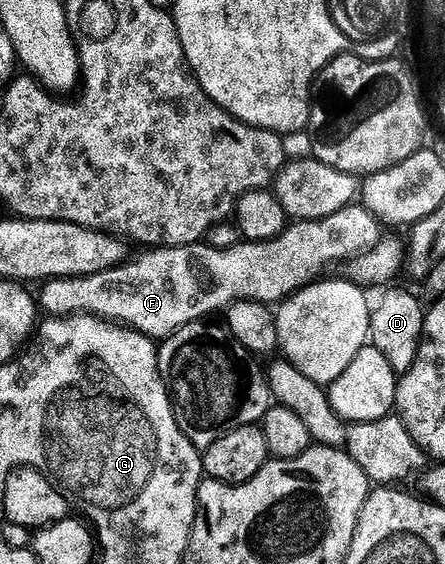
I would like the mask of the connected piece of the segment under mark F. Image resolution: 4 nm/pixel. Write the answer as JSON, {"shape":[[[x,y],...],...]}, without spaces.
{"shape":[[[355,203],[344,207],[340,211],[336,211],[336,215],[328,215],[324,219],[316,219],[315,221],[294,221],[293,223],[287,224],[286,230],[276,239],[268,239],[267,241],[246,241],[245,243],[233,246],[231,249],[217,249],[205,243],[199,243],[197,245],[176,245],[173,247],[152,247],[147,251],[142,251],[139,257],[131,256],[129,259],[123,261],[121,265],[116,265],[111,269],[105,269],[94,275],[88,275],[87,277],[56,277],[52,281],[47,281],[41,286],[42,294],[37,294],[36,301],[40,306],[41,312],[50,317],[69,317],[71,315],[100,317],[103,321],[109,321],[123,327],[132,328],[137,333],[142,333],[151,339],[165,339],[171,337],[176,330],[183,329],[185,325],[191,325],[193,321],[201,321],[209,318],[209,313],[214,313],[217,309],[222,309],[222,311],[229,310],[230,306],[235,305],[237,301],[258,301],[261,305],[277,306],[279,303],[285,301],[287,297],[294,296],[299,289],[304,289],[307,285],[315,284],[315,282],[325,274],[322,273],[325,269],[330,269],[333,265],[338,264],[338,266],[341,266],[343,263],[351,261],[353,257],[359,257],[361,253],[367,253],[369,249],[376,247],[376,243],[382,240],[383,236],[384,229],[380,222],[378,222],[363,205]]]}

